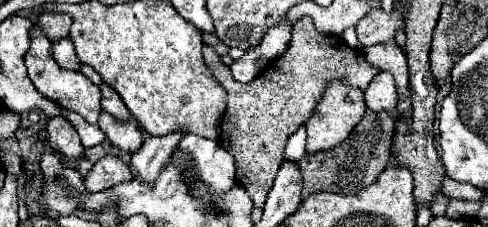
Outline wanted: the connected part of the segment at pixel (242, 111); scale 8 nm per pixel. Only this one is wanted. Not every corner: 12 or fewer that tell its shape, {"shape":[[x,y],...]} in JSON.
{"shape":[[293,26],[249,84],[207,44],[225,88],[219,144],[263,208],[287,138],[327,82],[365,90],[381,72],[341,36]]}

